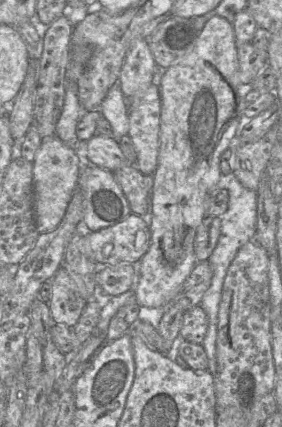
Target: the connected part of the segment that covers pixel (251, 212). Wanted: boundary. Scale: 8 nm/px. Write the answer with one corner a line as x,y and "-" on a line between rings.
237,178
233,179
228,187
228,208
220,217
221,229
216,247
208,258
212,268
213,276
210,287
205,292
200,302
200,306
205,311
208,318
208,328
202,346
208,359
208,370
213,375
217,369
216,359
216,338
218,327
218,311
222,297
222,289
227,270
235,258
238,250
256,235
257,224
257,191
245,188

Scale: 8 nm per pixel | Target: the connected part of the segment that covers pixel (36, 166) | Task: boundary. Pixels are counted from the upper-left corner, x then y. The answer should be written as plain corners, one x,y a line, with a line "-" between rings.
56,135
42,138
33,163
34,217
40,234
53,231
61,222
83,164
89,164
84,155
65,145

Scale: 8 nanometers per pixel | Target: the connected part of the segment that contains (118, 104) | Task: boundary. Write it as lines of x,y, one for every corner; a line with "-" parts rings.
119,82
108,91
98,108
102,117
110,124
114,139
119,139
129,132
127,100
122,93

